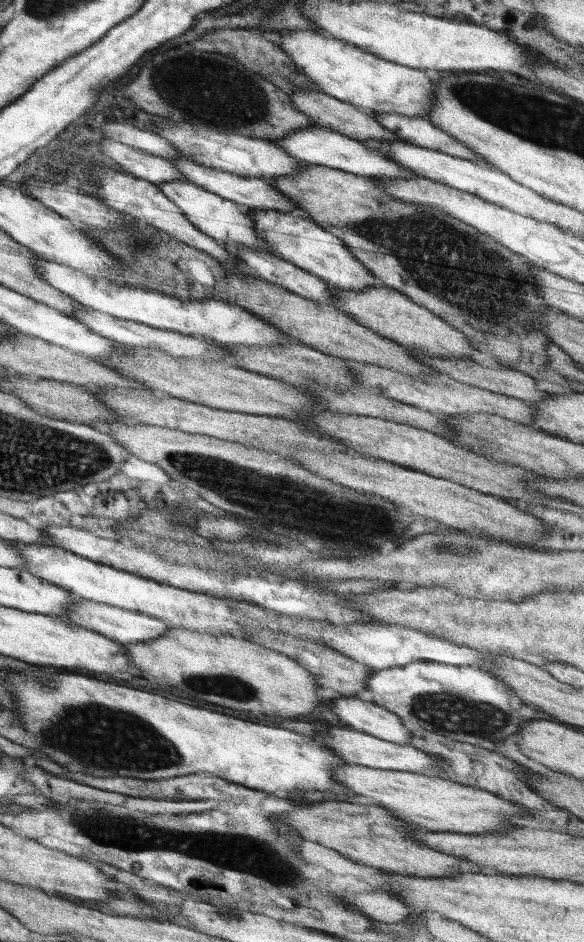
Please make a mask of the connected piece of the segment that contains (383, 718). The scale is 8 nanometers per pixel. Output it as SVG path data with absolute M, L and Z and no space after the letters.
M342 695L328 700L329 710L340 717L348 727L380 740L408 745L411 731L402 724L396 713L373 703L360 699L356 695Z

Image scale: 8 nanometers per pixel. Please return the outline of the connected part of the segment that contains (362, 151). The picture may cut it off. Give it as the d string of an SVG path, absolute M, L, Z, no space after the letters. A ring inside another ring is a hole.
M317 125L308 126L308 128L296 130L296 132L280 138L276 143L296 159L306 161L312 165L326 165L369 178L372 176L384 176L384 178L412 178L412 176L417 176L411 168L400 165L398 161L392 159L386 153L380 153L369 143L359 141L330 128L326 129Z

